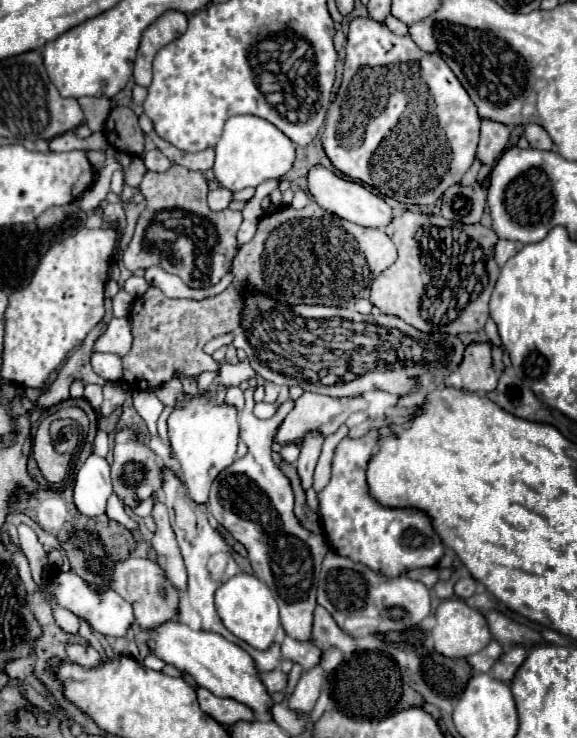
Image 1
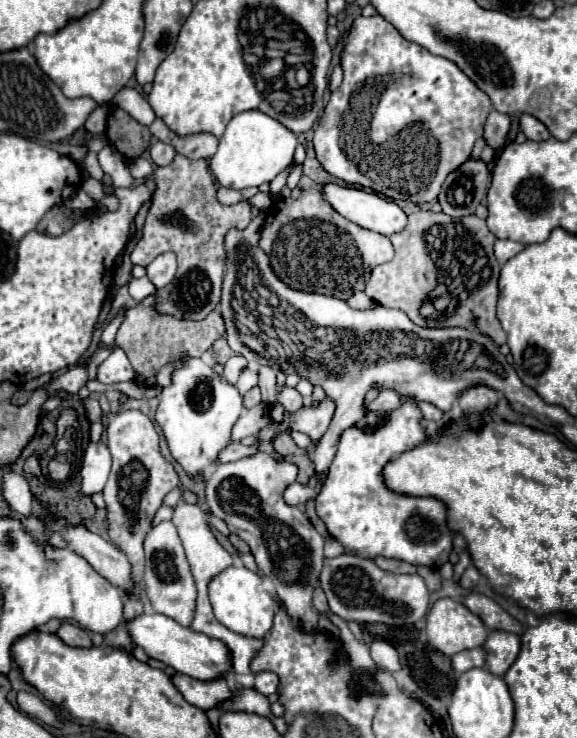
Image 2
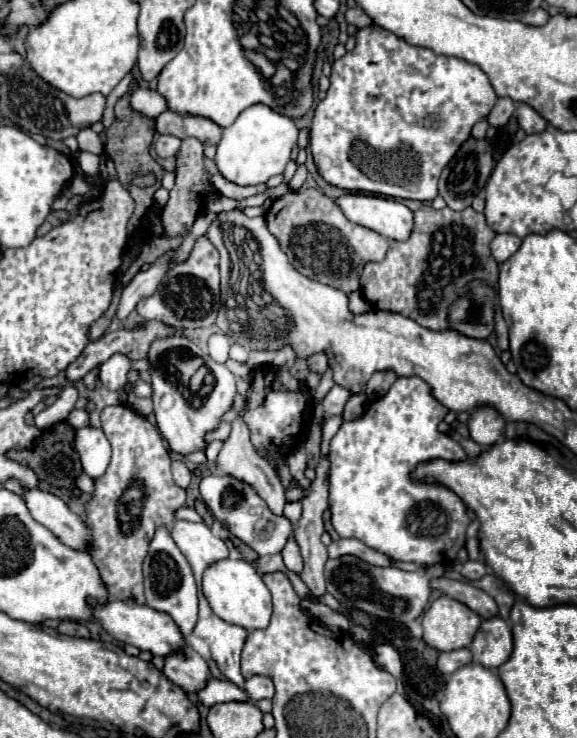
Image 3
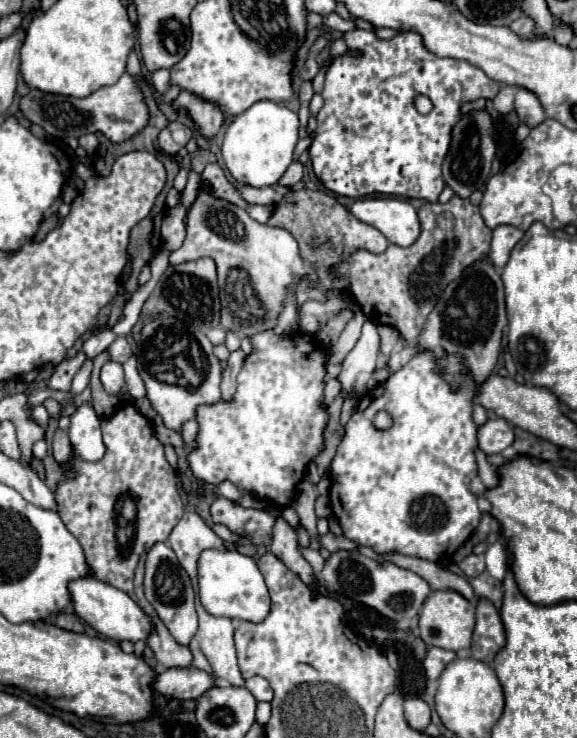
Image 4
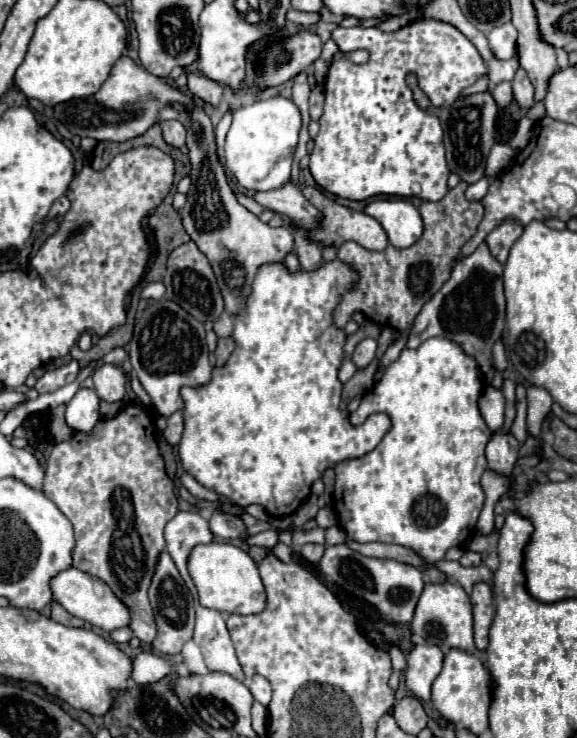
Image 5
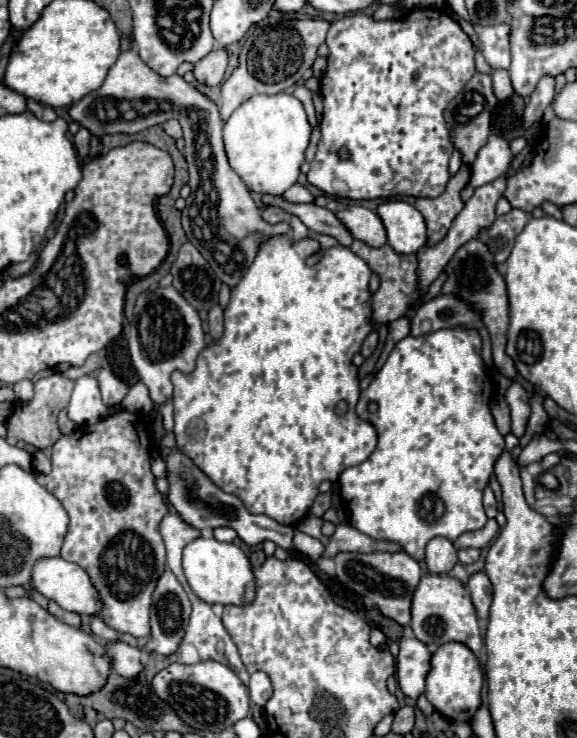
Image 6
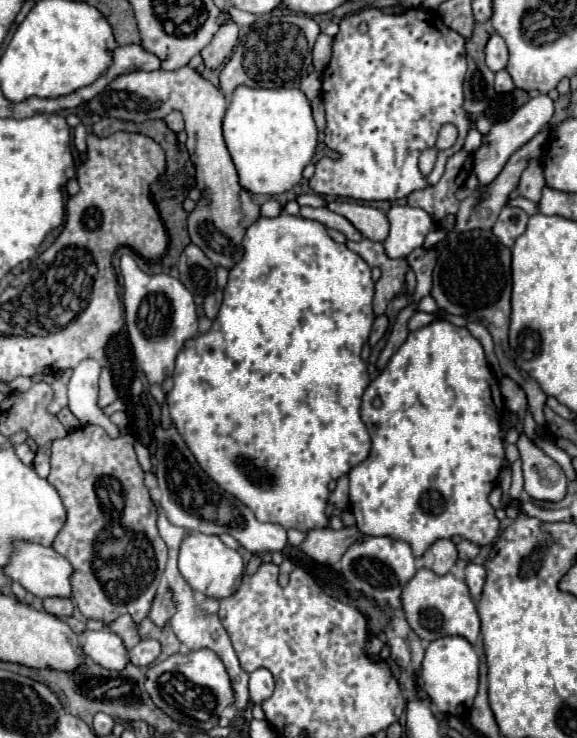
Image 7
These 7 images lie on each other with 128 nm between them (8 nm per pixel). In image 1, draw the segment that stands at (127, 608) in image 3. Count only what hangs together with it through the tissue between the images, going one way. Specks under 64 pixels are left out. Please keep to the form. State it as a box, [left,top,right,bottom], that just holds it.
[148,620,272,716]

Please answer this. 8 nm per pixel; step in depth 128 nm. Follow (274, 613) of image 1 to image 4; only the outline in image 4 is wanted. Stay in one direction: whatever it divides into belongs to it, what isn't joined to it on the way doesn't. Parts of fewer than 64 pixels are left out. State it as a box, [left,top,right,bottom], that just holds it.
[198,548,270,622]

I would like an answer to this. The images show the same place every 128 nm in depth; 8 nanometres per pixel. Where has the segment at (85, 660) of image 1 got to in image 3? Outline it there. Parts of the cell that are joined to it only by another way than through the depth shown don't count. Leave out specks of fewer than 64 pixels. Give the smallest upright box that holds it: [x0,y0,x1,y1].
[58,620,90,638]

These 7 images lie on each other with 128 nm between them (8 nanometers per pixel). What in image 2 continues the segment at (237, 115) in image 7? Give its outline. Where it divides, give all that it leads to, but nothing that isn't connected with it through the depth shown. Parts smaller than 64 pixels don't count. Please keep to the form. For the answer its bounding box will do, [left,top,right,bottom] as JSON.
[210,110,296,190]

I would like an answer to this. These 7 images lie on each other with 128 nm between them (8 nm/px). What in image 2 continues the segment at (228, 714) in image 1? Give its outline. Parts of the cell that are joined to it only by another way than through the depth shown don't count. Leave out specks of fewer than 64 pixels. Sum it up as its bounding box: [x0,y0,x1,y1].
[172,672,232,710]

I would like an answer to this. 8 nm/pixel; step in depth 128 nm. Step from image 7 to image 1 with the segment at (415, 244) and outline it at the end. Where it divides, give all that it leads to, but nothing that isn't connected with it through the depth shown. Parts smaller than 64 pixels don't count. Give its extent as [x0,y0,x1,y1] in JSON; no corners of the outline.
[308,166,392,228]

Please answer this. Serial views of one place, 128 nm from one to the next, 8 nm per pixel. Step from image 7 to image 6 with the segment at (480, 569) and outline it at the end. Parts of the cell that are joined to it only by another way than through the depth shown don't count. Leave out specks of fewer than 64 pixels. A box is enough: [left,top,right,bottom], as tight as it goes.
[468,572,492,618]

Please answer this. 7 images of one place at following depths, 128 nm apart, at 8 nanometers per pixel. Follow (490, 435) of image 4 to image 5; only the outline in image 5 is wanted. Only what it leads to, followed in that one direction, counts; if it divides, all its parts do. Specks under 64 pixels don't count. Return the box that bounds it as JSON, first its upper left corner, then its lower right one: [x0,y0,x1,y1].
[486,434,520,476]

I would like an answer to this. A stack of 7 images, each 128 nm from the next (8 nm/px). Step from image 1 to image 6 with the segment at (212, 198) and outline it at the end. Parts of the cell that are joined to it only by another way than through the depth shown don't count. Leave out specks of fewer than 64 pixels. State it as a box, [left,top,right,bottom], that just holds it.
[262,196,354,246]

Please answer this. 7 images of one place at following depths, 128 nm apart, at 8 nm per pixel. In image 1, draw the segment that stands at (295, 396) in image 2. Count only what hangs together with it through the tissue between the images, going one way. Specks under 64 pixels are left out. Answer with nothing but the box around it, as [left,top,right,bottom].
[208,386,328,640]

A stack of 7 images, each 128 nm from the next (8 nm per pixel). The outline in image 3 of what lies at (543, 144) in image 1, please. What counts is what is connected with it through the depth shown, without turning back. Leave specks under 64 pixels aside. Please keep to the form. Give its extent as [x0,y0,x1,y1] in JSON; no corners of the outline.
[518,104,548,134]

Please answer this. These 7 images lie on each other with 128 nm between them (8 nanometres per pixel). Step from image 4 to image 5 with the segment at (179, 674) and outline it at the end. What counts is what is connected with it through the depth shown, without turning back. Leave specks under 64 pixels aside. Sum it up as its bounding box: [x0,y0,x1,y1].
[130,652,172,684]

